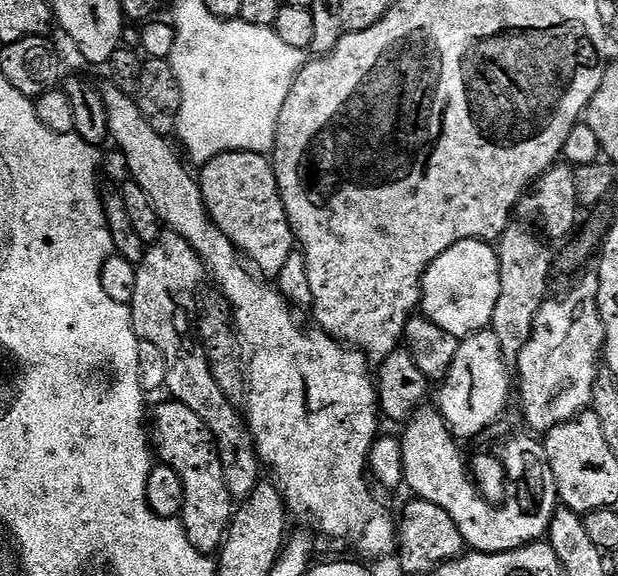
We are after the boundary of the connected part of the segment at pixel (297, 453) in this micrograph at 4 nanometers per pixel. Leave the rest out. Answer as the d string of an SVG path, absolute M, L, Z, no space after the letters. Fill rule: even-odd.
M113 86L103 87L101 94L108 110L110 140L126 159L129 179L135 180L140 190L148 194L163 225L169 231L183 236L194 247L196 254L206 265L209 279L218 283L217 291L230 303L236 335L241 347L250 351L250 360L248 356L244 368L248 385L244 397L244 419L254 439L259 461L265 467L267 464L274 475L271 476L273 483L277 484L278 492L286 503L287 513L291 517L311 520L324 535L331 536L334 540L347 540L354 544L356 551L363 552L366 556L386 556L389 552L391 555L396 548L396 520L395 517L378 512L378 500L370 489L371 481L368 479L368 457L374 441L380 435L380 409L376 376L365 352L334 340L317 326L305 328L294 317L295 309L282 297L277 287L255 275L244 263L233 242L214 225L206 212L199 181L190 177L191 169L181 155L178 157L174 153L173 146L169 144L171 141L156 134L156 130L148 126L148 118L144 118L144 114L138 109L137 99L131 93L122 92Z

